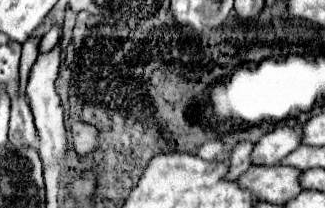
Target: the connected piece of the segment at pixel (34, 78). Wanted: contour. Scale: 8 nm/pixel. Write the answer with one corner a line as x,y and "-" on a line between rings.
60,39
58,43
48,51
48,53
38,53
36,63
30,69
30,79
26,85
26,95
30,99
30,109
34,113
34,123
42,141
40,147
40,157
44,165
52,165
58,163
58,167
64,167
64,155
70,149
68,147
68,139
66,139
66,127
64,127
64,111
60,107
60,99
54,91
54,81
58,75
58,67
60,67

